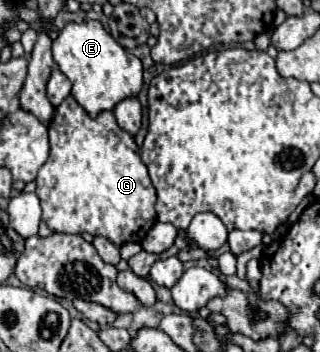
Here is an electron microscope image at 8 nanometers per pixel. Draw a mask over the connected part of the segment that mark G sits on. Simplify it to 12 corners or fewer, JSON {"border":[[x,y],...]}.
{"border":[[71,95],[35,179],[43,221],[115,247],[157,219],[113,111]]}

